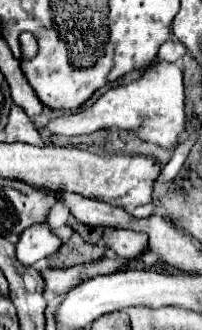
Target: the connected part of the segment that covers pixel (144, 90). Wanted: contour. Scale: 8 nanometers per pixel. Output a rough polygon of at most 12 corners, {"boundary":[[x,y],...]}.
{"boundary":[[161,62],[49,134],[133,130],[175,150],[185,126],[183,72]]}

